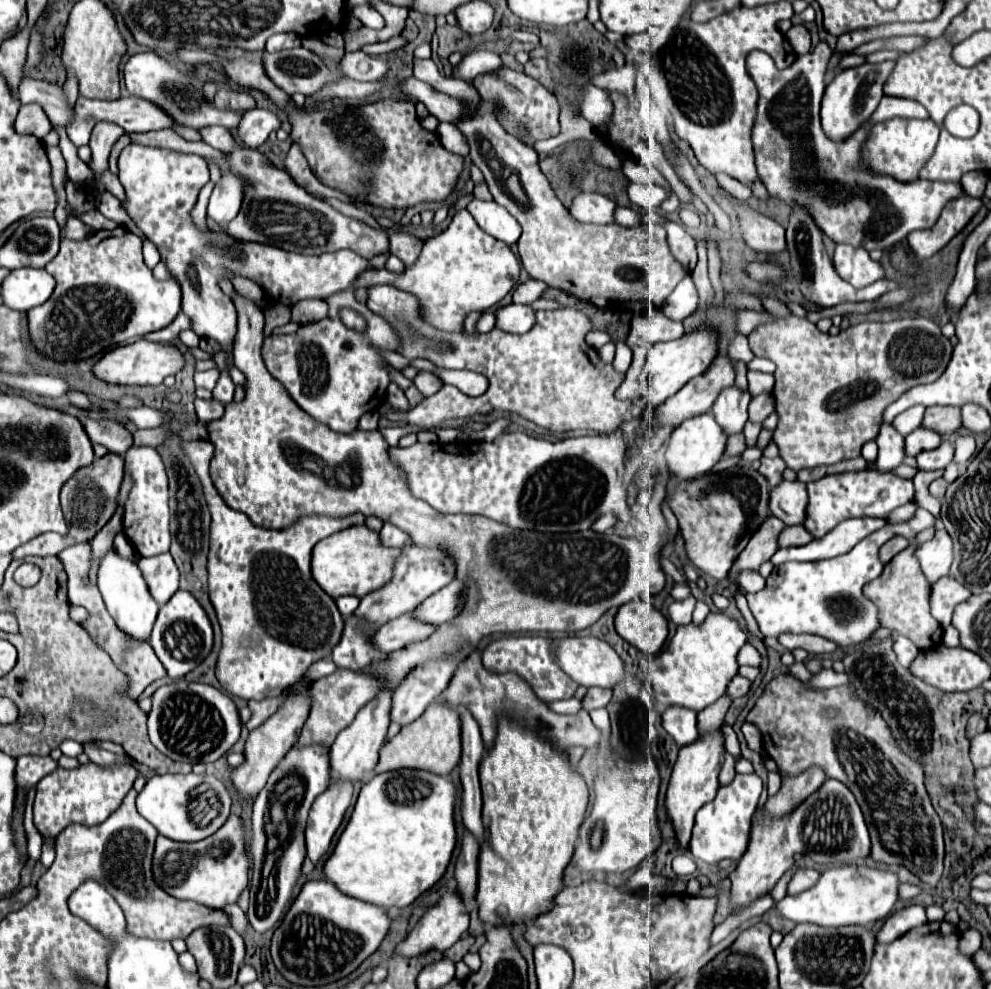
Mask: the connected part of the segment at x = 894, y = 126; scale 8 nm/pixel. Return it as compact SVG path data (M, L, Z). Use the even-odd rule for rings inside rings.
M890 119L872 127L870 139L864 145L864 163L876 173L890 175L898 181L914 181L918 179L918 171L932 155L936 141L940 135L940 127L930 119Z

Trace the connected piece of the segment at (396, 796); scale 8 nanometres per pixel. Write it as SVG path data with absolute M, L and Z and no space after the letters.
M422 769L386 771L362 785L352 817L340 835L334 853L324 863L326 877L340 887L342 893L380 905L380 907L408 907L424 891L436 885L448 869L456 847L454 823L456 787L450 779Z

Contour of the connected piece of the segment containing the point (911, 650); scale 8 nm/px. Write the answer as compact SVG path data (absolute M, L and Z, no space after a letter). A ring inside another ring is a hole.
M896 637L896 641L894 641L894 653L896 653L900 665L906 667L906 669L910 669L912 661L916 659L916 647L906 637Z

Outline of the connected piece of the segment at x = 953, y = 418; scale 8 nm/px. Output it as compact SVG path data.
M928 407L924 415L924 427L944 435L956 433L962 427L960 407Z

